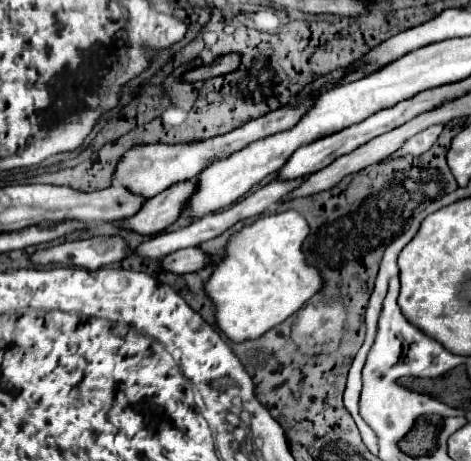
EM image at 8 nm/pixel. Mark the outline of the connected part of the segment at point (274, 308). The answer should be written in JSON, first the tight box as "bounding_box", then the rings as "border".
{"bounding_box":[205,209,321,341],"border":[[[295,209],[257,219],[259,229],[245,225],[227,243],[227,255],[215,265],[205,293],[217,303],[217,325],[231,341],[257,339],[277,323],[299,311],[315,293],[321,291],[321,273],[305,263],[301,255],[309,225]]]}

